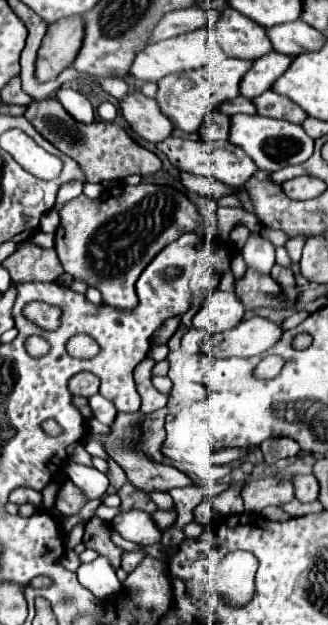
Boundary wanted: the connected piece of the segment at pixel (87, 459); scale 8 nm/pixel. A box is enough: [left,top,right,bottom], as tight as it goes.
[67,443,93,465]

